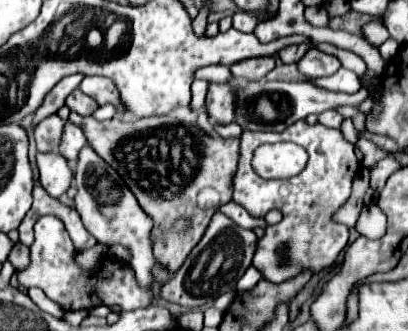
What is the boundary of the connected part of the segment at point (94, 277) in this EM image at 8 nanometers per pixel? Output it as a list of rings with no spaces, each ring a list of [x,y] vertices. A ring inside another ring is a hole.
[[[43,215],[37,219],[35,223],[35,241],[33,241],[33,247],[31,247],[31,265],[23,271],[17,271],[17,281],[19,285],[23,285],[25,289],[29,287],[39,287],[45,291],[45,295],[49,299],[53,299],[55,303],[59,303],[65,311],[77,311],[77,309],[91,309],[91,307],[97,307],[97,305],[119,305],[123,311],[133,311],[133,309],[139,309],[139,307],[149,307],[151,303],[151,297],[153,293],[147,291],[147,289],[141,289],[135,281],[135,273],[133,269],[125,269],[125,265],[113,265],[113,261],[107,259],[107,255],[95,265],[93,271],[83,271],[75,265],[73,261],[73,255],[75,255],[75,249],[73,249],[73,243],[71,243],[71,237],[69,233],[65,231],[65,225],[55,217],[55,215]]]

